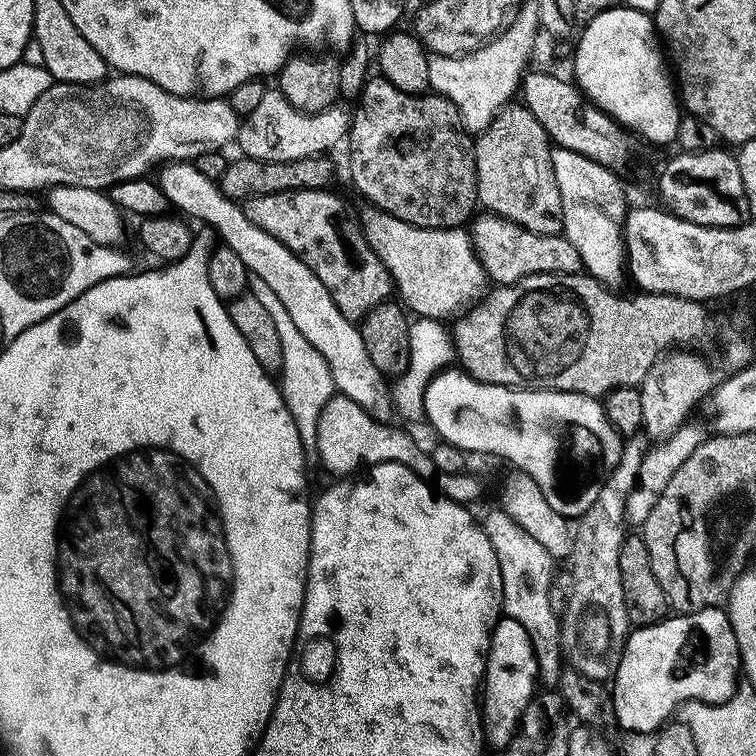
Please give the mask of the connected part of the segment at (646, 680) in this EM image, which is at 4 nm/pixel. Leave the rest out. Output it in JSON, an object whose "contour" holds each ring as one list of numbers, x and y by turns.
{"contour":[[723,607,676,614,661,620,659,624,637,627,628,638,628,645,624,648,623,662,620,664,614,687,611,689,617,723,621,729,624,727,624,732,628,734,659,733,679,713,680,709,692,700,701,700,704,704,730,702,741,687,740,680,742,684,738,638,732,629,728,613]]}

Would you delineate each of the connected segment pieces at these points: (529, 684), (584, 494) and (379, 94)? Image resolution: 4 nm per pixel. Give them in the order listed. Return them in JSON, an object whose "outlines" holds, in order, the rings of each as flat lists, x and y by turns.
{"outlines":[[[509,618,501,619,496,625,496,630,492,636,492,648,488,652,488,669,484,671,484,683,482,685,482,719,484,722,484,735,487,743,492,744,497,750,503,750,510,746,512,739,516,737,516,732,520,729,520,723,524,716,529,715,534,701,537,699,536,683,540,680,540,660,536,657,536,644,532,641,530,628,522,622]],[[445,370,437,374,426,390,424,415,427,423,432,423,433,430,450,447,461,448,466,454,495,457,500,462,509,460,515,471,525,472,544,489,547,501,558,513,577,521,585,516,600,497,600,488,592,488,588,480,605,475,603,466,592,464,592,460,600,460,605,456,612,460,611,462,616,462,622,455,622,437,620,438,615,426,608,421,608,416,600,405,603,403,595,396,583,396,573,392,517,390,483,384,463,370,452,371]],[[371,77,361,92,358,103,358,112,353,115,353,124,349,131,348,147,350,146,350,172,352,180,359,192,370,201,373,207,380,211,390,213,392,217,406,222,408,225,418,226,419,229,452,229,467,225,473,214,477,211,479,196,477,190,477,162,476,147,473,135,465,128,461,112,449,99,439,94,408,95,398,90,384,77]]]}

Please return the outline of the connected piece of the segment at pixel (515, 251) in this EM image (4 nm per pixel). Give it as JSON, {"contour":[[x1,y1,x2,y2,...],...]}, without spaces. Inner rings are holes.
{"contour":[[477,215,470,224,472,245,476,247,476,253,480,255,484,271,497,285,516,284,522,278,530,278,534,274,575,276,585,271,578,250,574,250,574,246,568,241,567,236,534,234,520,224,503,220,501,216,480,215]]}

